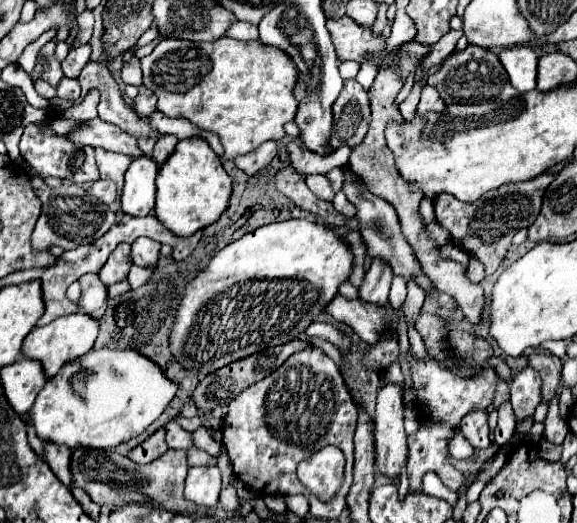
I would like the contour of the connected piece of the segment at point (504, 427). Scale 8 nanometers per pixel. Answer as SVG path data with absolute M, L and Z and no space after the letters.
M502 403L498 409L498 427L494 431L494 443L498 447L506 445L510 441L510 435L514 433L514 411L510 411L510 403Z

